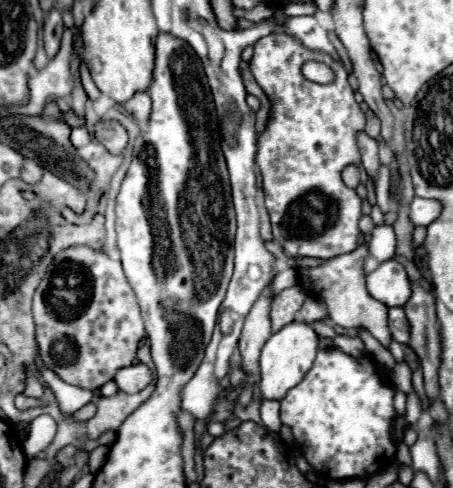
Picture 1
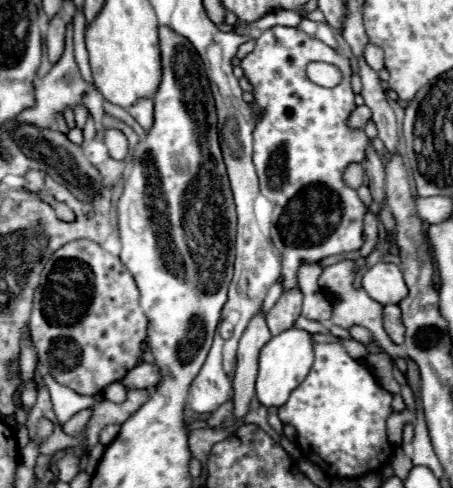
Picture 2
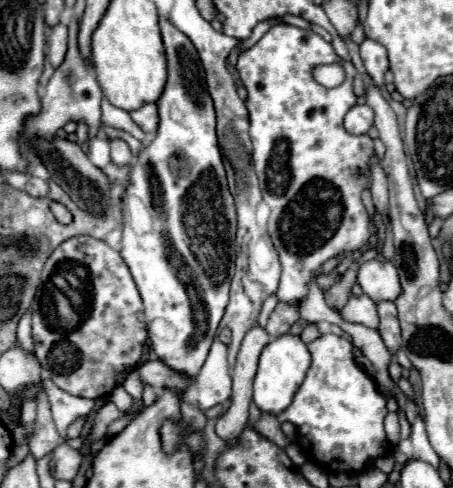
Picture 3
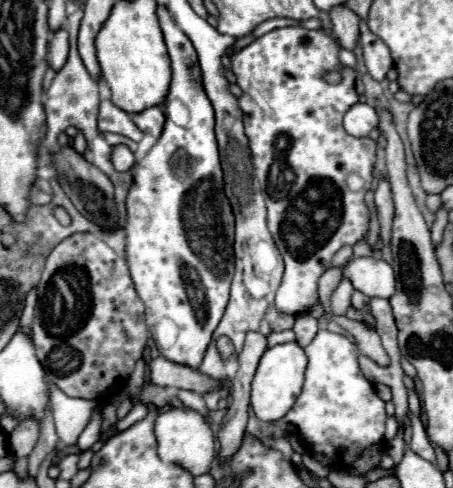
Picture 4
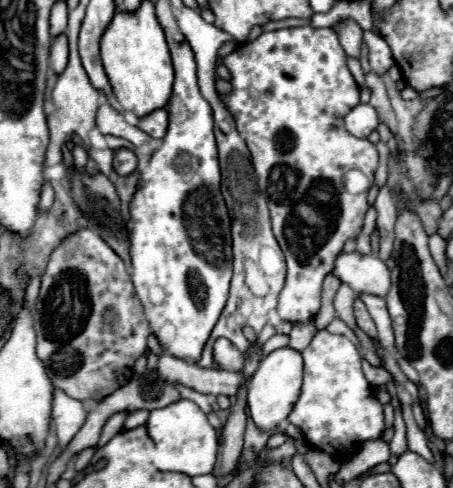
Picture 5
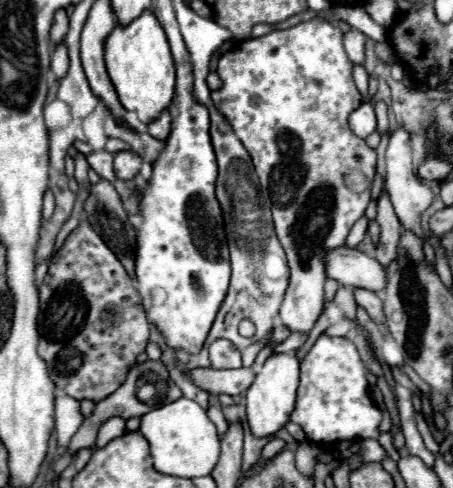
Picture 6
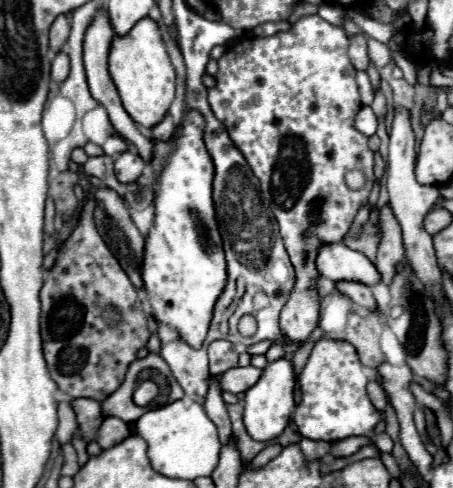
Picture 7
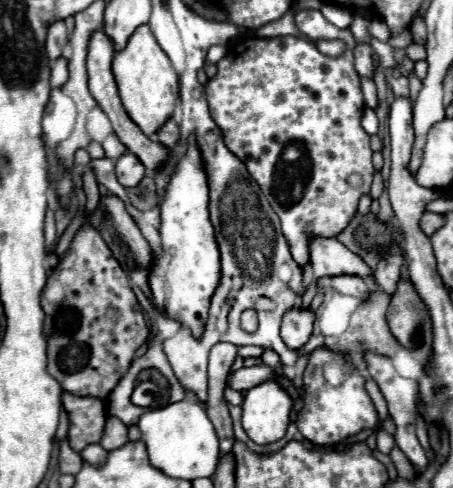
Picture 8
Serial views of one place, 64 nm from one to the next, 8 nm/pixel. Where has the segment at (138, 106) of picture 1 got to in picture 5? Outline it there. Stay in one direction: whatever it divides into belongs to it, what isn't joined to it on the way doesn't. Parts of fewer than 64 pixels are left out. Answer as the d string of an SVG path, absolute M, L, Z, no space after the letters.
M160 108L160 110L146 114L144 118L140 118L138 128L144 130L152 138L162 138L166 128L168 128L168 112L164 108Z

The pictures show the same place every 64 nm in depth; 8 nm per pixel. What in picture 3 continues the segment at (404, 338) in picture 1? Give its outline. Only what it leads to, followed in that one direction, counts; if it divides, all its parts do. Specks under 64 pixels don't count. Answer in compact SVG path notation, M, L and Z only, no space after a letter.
M378 302L378 314L380 314L378 332L386 348L394 354L400 348L400 324L398 324L394 302Z

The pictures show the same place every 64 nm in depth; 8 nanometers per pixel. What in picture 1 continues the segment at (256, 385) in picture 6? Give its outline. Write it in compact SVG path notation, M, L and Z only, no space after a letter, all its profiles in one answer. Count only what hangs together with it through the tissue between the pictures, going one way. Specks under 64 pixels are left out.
M290 322L272 334L260 354L260 394L268 400L282 400L290 388L300 384L318 352L318 334L308 322Z

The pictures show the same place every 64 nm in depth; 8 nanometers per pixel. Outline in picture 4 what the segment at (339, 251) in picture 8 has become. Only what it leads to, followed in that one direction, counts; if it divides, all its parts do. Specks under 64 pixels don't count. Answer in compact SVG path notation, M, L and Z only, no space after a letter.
M354 258L344 266L344 276L368 298L390 298L396 292L394 270L382 258Z

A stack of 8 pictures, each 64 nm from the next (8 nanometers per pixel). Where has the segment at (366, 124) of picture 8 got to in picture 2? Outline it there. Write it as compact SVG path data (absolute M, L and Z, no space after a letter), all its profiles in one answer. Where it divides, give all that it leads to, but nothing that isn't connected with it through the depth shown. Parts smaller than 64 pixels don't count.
M358 106L358 108L352 112L352 116L350 116L350 126L360 128L360 126L364 126L370 118L372 118L370 108L368 108L368 106Z

